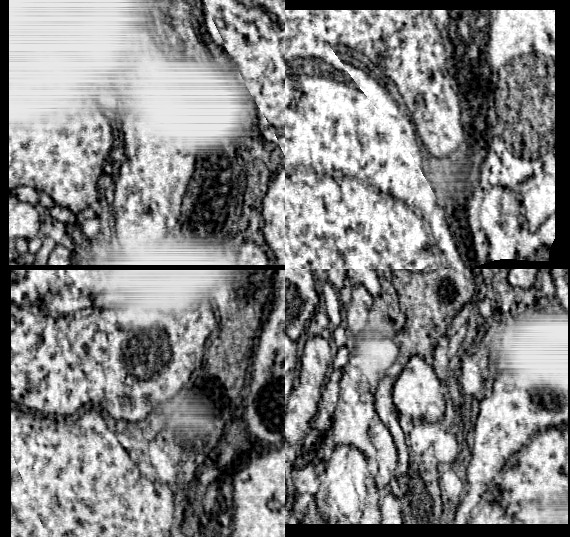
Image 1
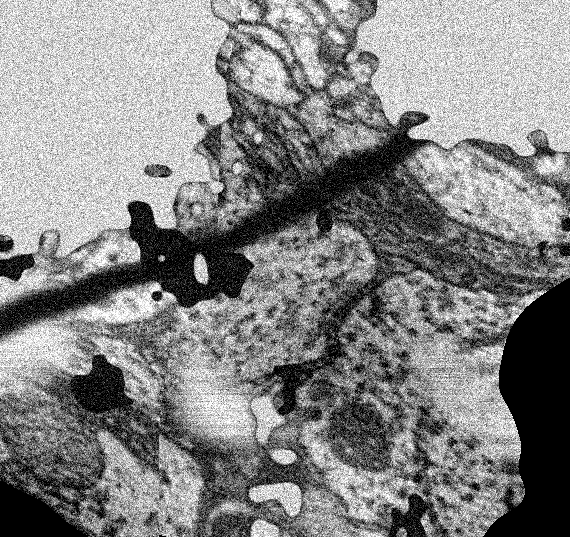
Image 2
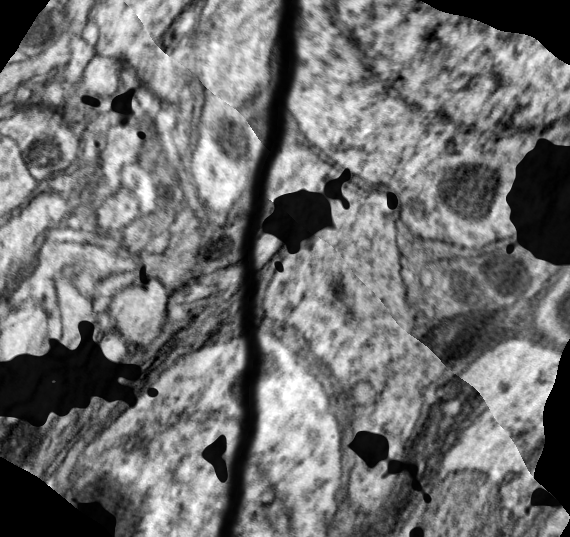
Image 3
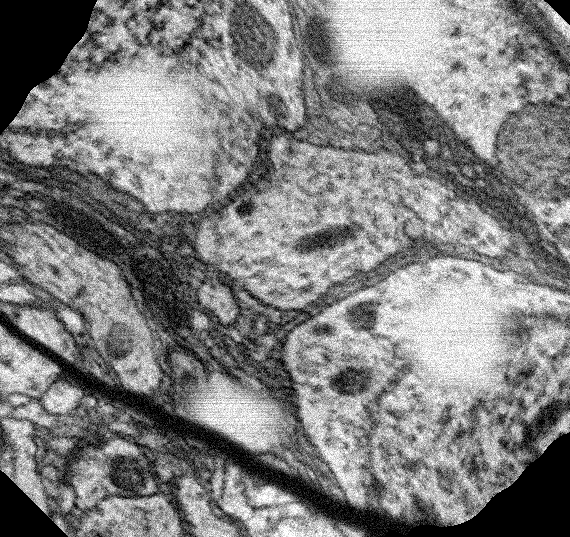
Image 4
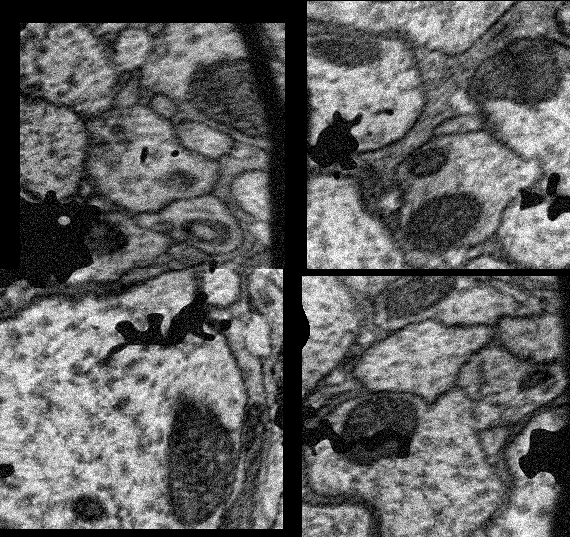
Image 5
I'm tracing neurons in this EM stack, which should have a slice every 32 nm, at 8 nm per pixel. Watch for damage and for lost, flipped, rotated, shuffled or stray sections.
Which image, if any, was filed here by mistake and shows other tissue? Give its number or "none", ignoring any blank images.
5

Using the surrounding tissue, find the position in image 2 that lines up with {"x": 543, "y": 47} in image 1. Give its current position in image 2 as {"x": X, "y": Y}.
{"x": 100, "y": 485}

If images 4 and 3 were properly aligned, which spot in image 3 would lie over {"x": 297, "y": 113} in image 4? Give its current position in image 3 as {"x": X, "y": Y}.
{"x": 419, "y": 228}

